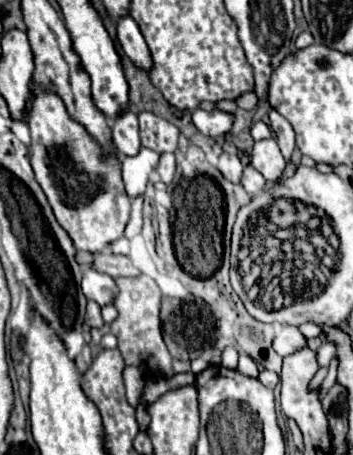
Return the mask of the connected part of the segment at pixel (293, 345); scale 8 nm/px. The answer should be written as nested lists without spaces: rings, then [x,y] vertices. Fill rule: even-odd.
[[[284,326],[282,332],[274,338],[272,346],[284,358],[284,356],[290,356],[302,348],[308,348],[308,340],[296,326]]]

